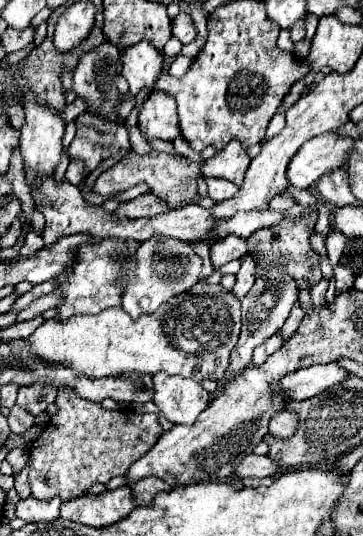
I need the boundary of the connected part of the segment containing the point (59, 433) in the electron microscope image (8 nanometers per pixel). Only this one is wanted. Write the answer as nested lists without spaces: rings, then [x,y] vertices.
[[[66,386],[58,390],[56,406],[58,412],[50,418],[34,444],[30,444],[28,484],[36,500],[48,500],[52,496],[72,500],[84,496],[96,482],[106,484],[110,478],[126,474],[164,432],[156,414],[104,410],[100,402],[80,398]]]

